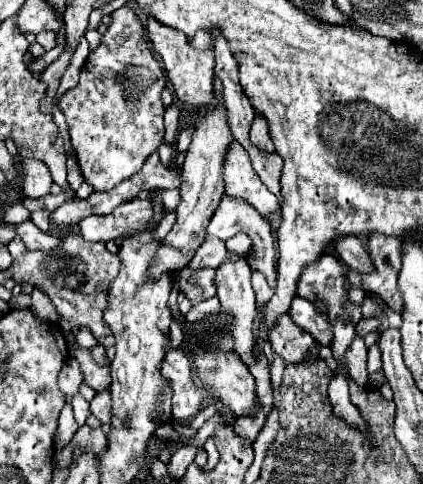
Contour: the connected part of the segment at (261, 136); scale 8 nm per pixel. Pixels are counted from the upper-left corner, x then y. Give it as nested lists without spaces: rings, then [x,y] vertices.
[[[256,115],[254,123],[252,123],[250,141],[252,141],[258,149],[262,149],[262,151],[266,151],[266,153],[274,153],[274,145],[272,145],[270,135],[268,135],[268,123],[266,123],[266,119],[260,117],[260,115]]]

